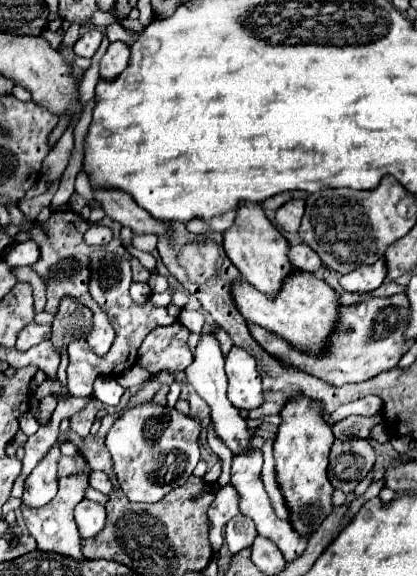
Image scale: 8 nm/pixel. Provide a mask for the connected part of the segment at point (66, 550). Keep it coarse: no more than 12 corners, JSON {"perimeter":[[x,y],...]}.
{"perimeter":[[87,474],[59,480],[59,494],[41,508],[21,502],[37,548],[85,560],[73,508]]}

